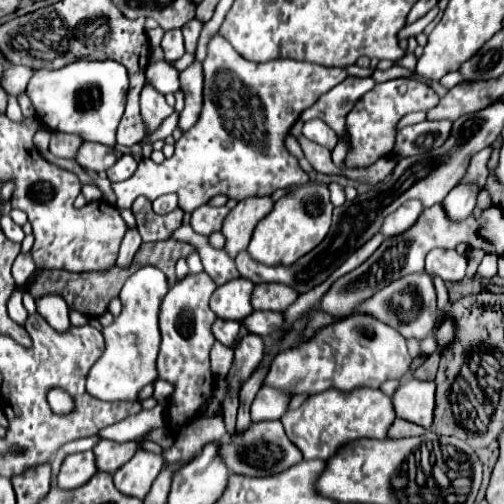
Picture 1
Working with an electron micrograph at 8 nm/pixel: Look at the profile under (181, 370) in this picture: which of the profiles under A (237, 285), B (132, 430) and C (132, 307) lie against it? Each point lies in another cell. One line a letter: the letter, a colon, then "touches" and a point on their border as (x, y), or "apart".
A: touches (210, 305)
B: touches (165, 415)
C: touches (159, 331)

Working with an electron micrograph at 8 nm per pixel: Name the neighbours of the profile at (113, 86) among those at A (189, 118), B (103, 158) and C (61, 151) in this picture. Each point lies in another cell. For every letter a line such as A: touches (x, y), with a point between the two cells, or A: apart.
A: apart
B: touches (100, 142)
C: touches (69, 133)

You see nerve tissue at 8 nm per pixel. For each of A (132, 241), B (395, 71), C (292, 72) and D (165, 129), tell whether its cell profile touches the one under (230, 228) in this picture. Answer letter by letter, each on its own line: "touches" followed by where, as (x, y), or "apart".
A: apart
B: apart
C: touches (254, 197)
D: apart

